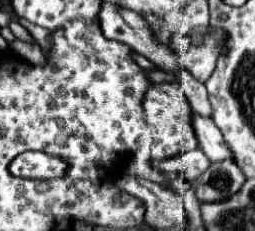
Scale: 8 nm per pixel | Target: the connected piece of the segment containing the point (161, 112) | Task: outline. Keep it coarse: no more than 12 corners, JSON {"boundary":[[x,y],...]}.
{"boundary":[[150,83],[144,121],[154,159],[198,147],[178,83]]}

